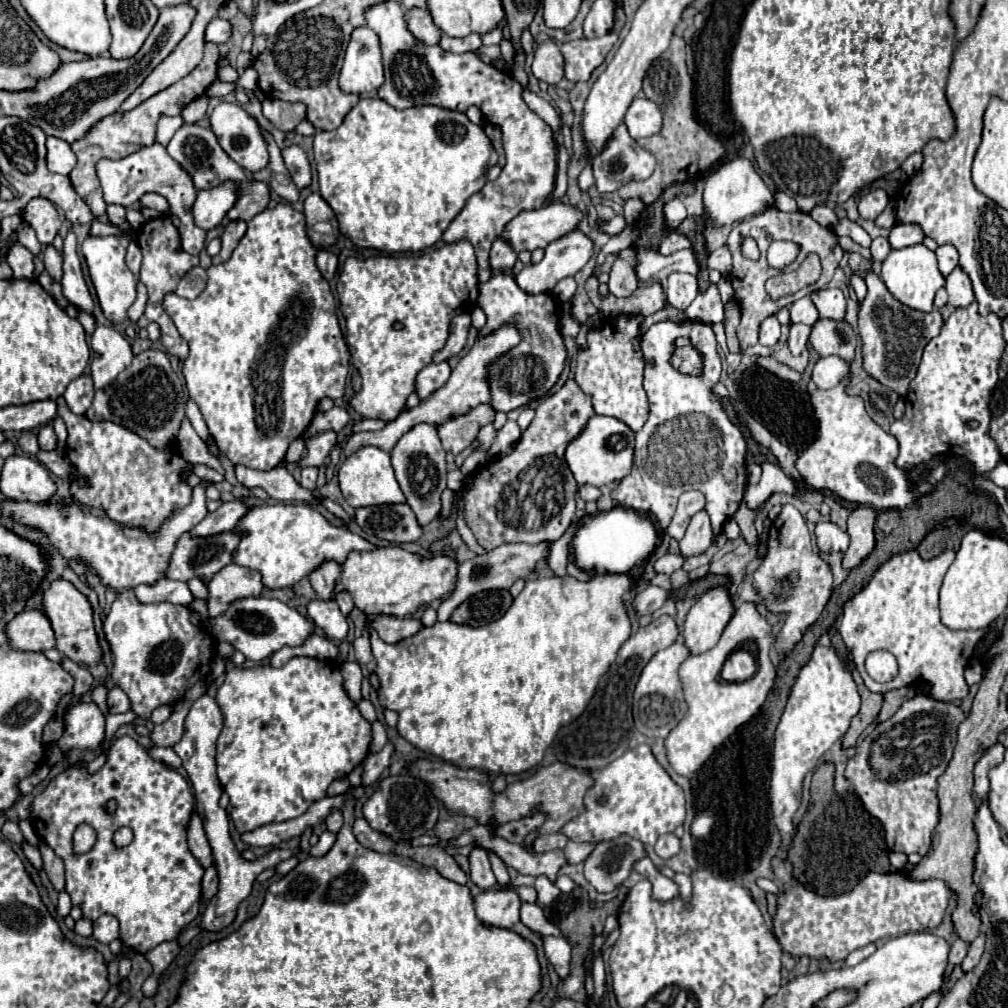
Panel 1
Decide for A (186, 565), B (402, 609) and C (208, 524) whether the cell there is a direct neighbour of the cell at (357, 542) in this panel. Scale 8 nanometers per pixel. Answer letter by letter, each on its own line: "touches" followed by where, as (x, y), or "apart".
A: touches (236, 545)
B: touches (356, 550)
C: touches (239, 519)

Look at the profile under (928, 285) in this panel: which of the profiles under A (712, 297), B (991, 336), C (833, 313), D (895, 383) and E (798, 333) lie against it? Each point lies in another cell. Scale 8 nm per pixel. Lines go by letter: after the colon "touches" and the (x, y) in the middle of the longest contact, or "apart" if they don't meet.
A: apart
B: apart
C: apart
D: touches (901, 302)
E: apart

